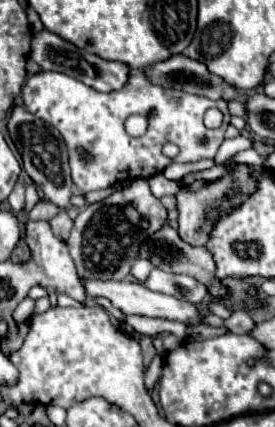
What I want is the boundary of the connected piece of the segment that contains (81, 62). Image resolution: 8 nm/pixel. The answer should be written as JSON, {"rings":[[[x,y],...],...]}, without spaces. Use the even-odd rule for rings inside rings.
{"rings":[[[40,30],[32,36],[32,50],[30,50],[30,58],[42,68],[42,70],[54,70],[54,72],[62,72],[68,74],[80,82],[84,82],[86,86],[98,90],[98,92],[112,92],[112,90],[120,90],[126,80],[128,80],[128,66],[122,62],[108,62],[100,56],[92,56],[90,52],[84,52],[80,48],[76,48],[72,42],[62,40],[58,34],[48,32],[48,30]]]}

